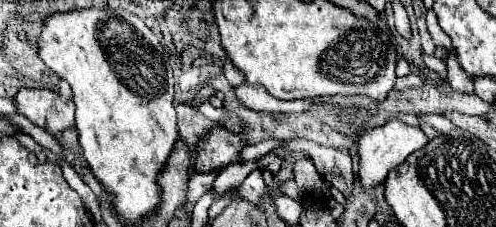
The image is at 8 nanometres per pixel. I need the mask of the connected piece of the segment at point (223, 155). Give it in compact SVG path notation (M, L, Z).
M219 128L213 130L209 138L201 144L197 170L209 172L213 168L221 168L229 162L235 162L243 146L245 144L237 134L229 134L227 130L219 130Z

